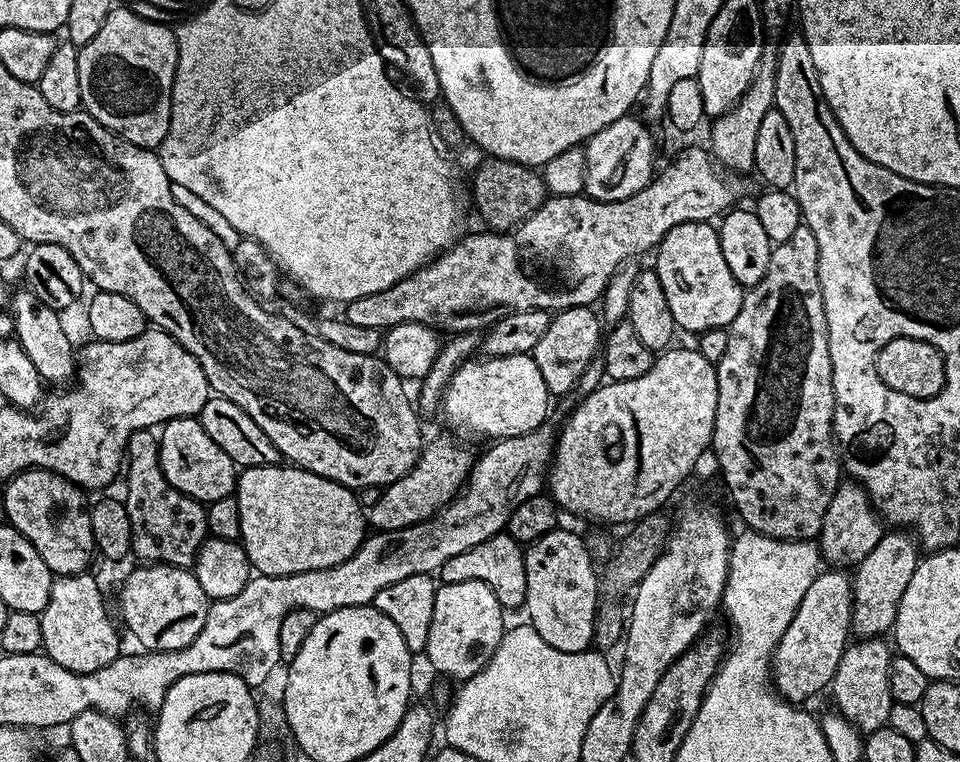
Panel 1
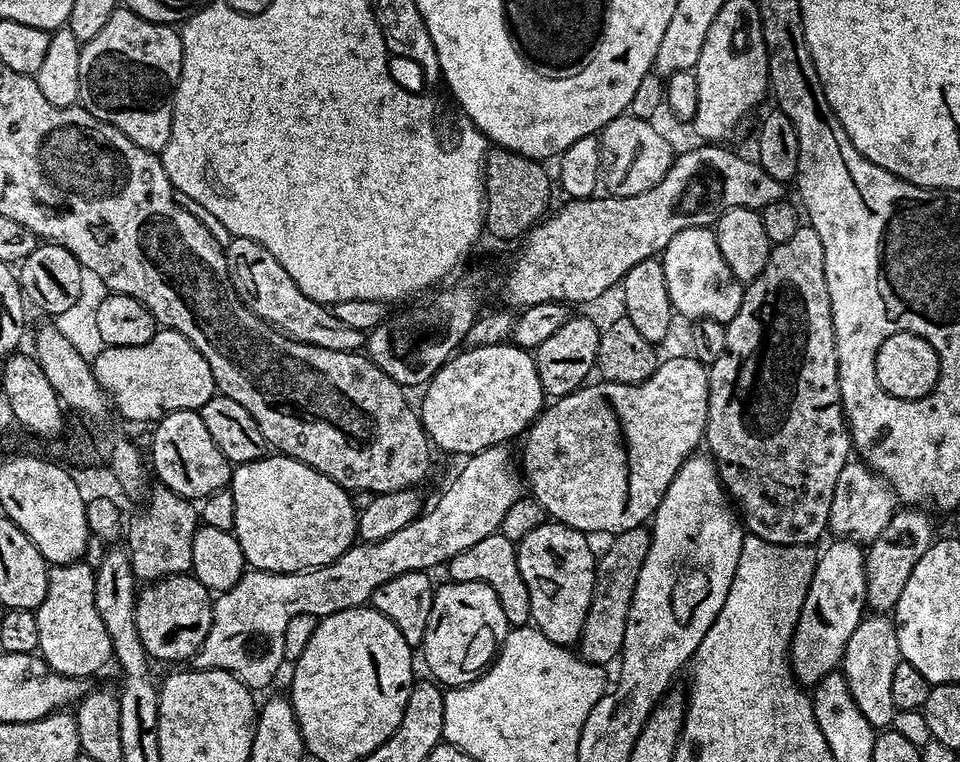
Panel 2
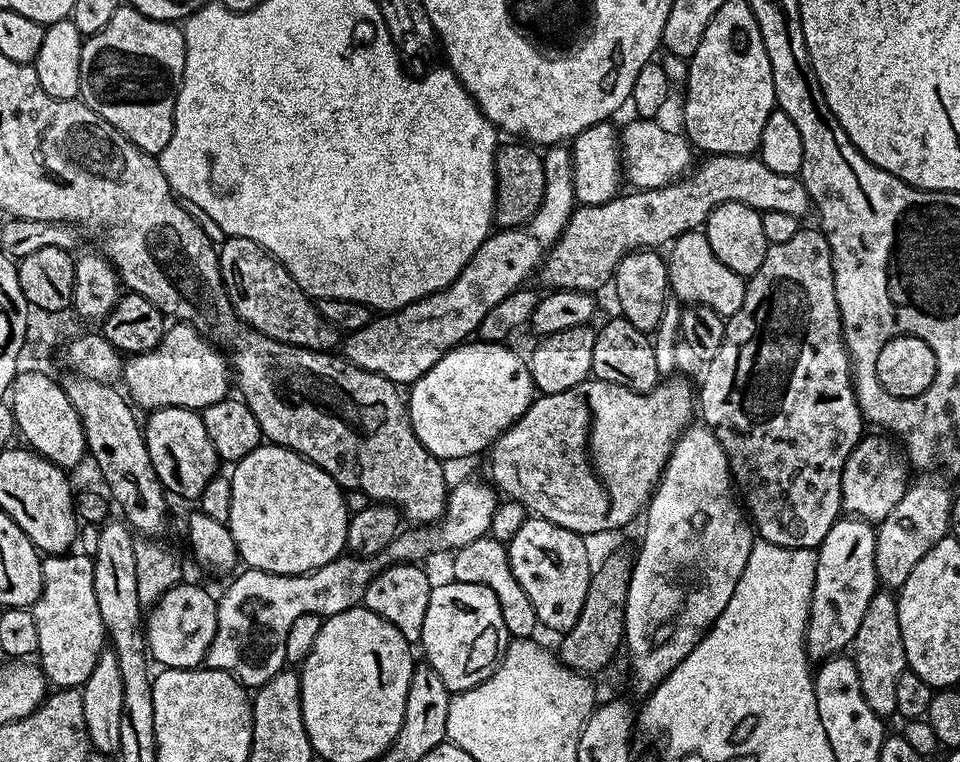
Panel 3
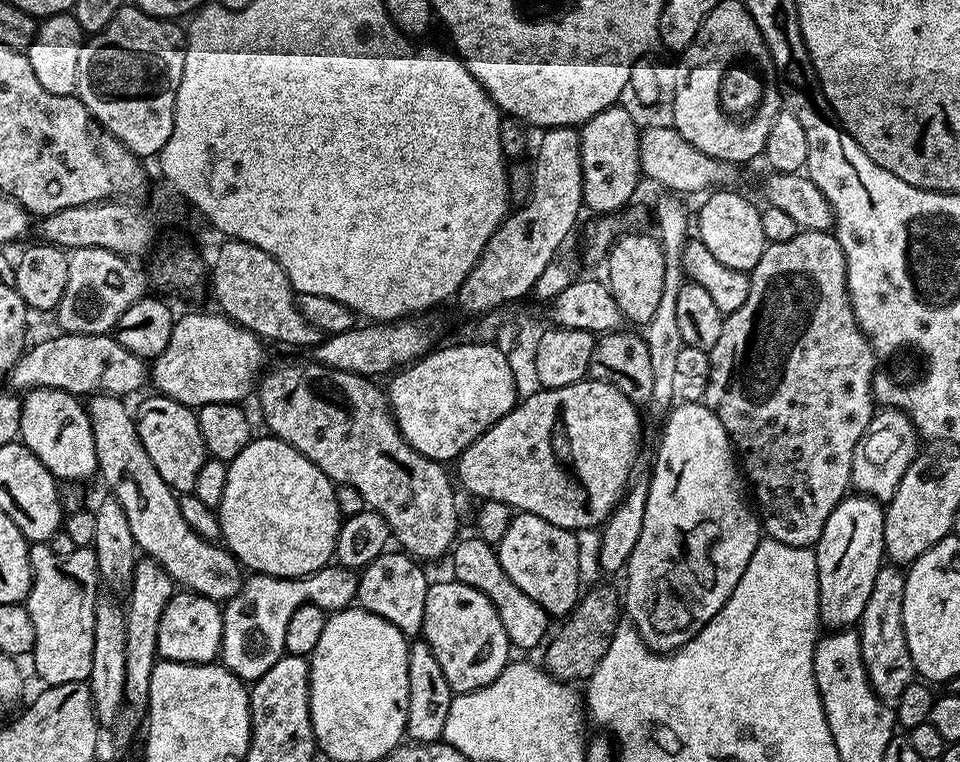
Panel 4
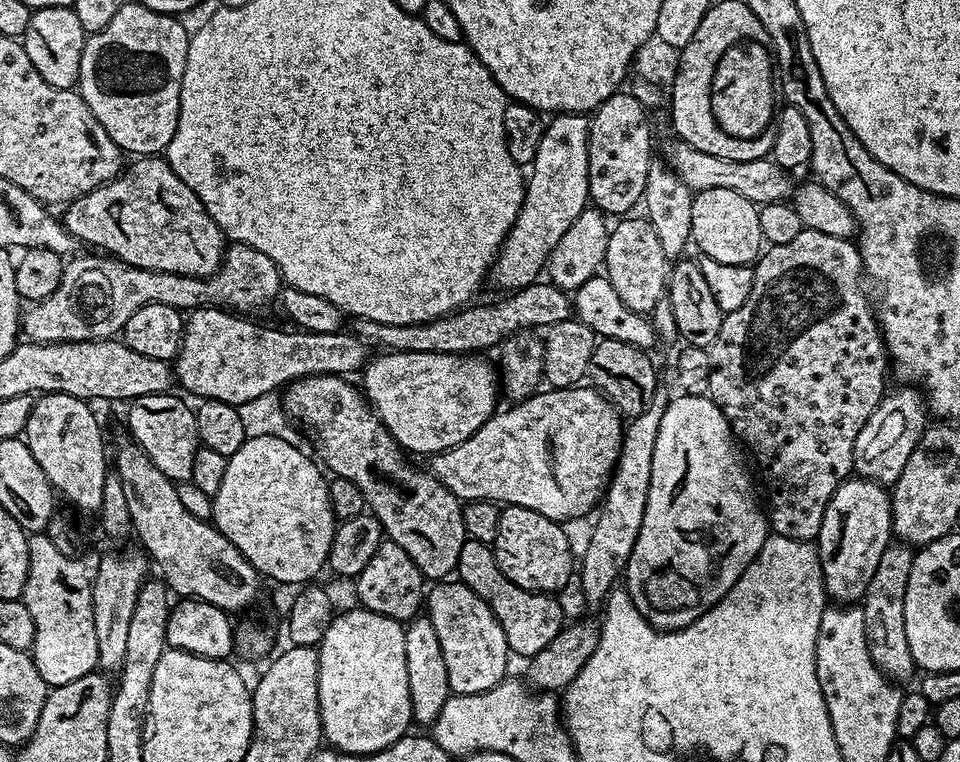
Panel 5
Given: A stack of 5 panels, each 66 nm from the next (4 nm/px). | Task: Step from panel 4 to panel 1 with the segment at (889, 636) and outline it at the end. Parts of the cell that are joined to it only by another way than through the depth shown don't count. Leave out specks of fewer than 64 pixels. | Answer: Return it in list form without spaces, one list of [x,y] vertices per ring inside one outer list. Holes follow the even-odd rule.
[[[860,638],[845,647],[830,685],[835,711],[842,713],[856,729],[867,734],[887,725],[894,703],[890,694],[890,662],[894,655],[887,639]]]

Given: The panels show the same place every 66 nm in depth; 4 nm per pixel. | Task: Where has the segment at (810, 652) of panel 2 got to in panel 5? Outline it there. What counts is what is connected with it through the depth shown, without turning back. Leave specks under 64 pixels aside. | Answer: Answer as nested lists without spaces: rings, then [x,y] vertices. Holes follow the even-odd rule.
[[[846,479],[834,490],[818,537],[825,593],[829,597],[837,596],[840,599],[837,601],[844,606],[863,601],[866,586],[870,586],[870,578],[874,578],[874,566],[894,536],[889,489],[875,480],[852,483]]]

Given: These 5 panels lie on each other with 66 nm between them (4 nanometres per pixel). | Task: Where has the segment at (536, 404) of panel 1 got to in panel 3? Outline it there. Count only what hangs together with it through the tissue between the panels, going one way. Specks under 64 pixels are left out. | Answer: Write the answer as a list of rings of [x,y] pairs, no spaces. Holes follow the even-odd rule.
[[[504,342],[472,343],[462,343],[438,358],[438,362],[434,362],[434,366],[430,366],[430,370],[426,370],[426,374],[413,382],[406,392],[410,426],[418,442],[422,442],[422,446],[426,446],[426,450],[430,450],[430,454],[434,454],[441,462],[464,460],[479,452],[487,453],[495,440],[522,418],[537,395],[536,385],[532,382],[523,355],[520,357],[518,353],[511,352],[507,348],[509,345]]]

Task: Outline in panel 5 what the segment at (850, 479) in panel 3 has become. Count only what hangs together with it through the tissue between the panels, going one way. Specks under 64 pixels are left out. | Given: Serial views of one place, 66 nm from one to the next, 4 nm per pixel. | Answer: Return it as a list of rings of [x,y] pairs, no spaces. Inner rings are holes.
[[[904,386],[901,392],[889,391],[884,399],[870,414],[866,426],[858,434],[854,442],[852,467],[857,477],[875,480],[878,484],[891,486],[896,483],[902,470],[906,470],[906,461],[914,454],[920,435],[926,427],[926,400],[915,387]],[[860,475],[860,476],[859,476]]]

